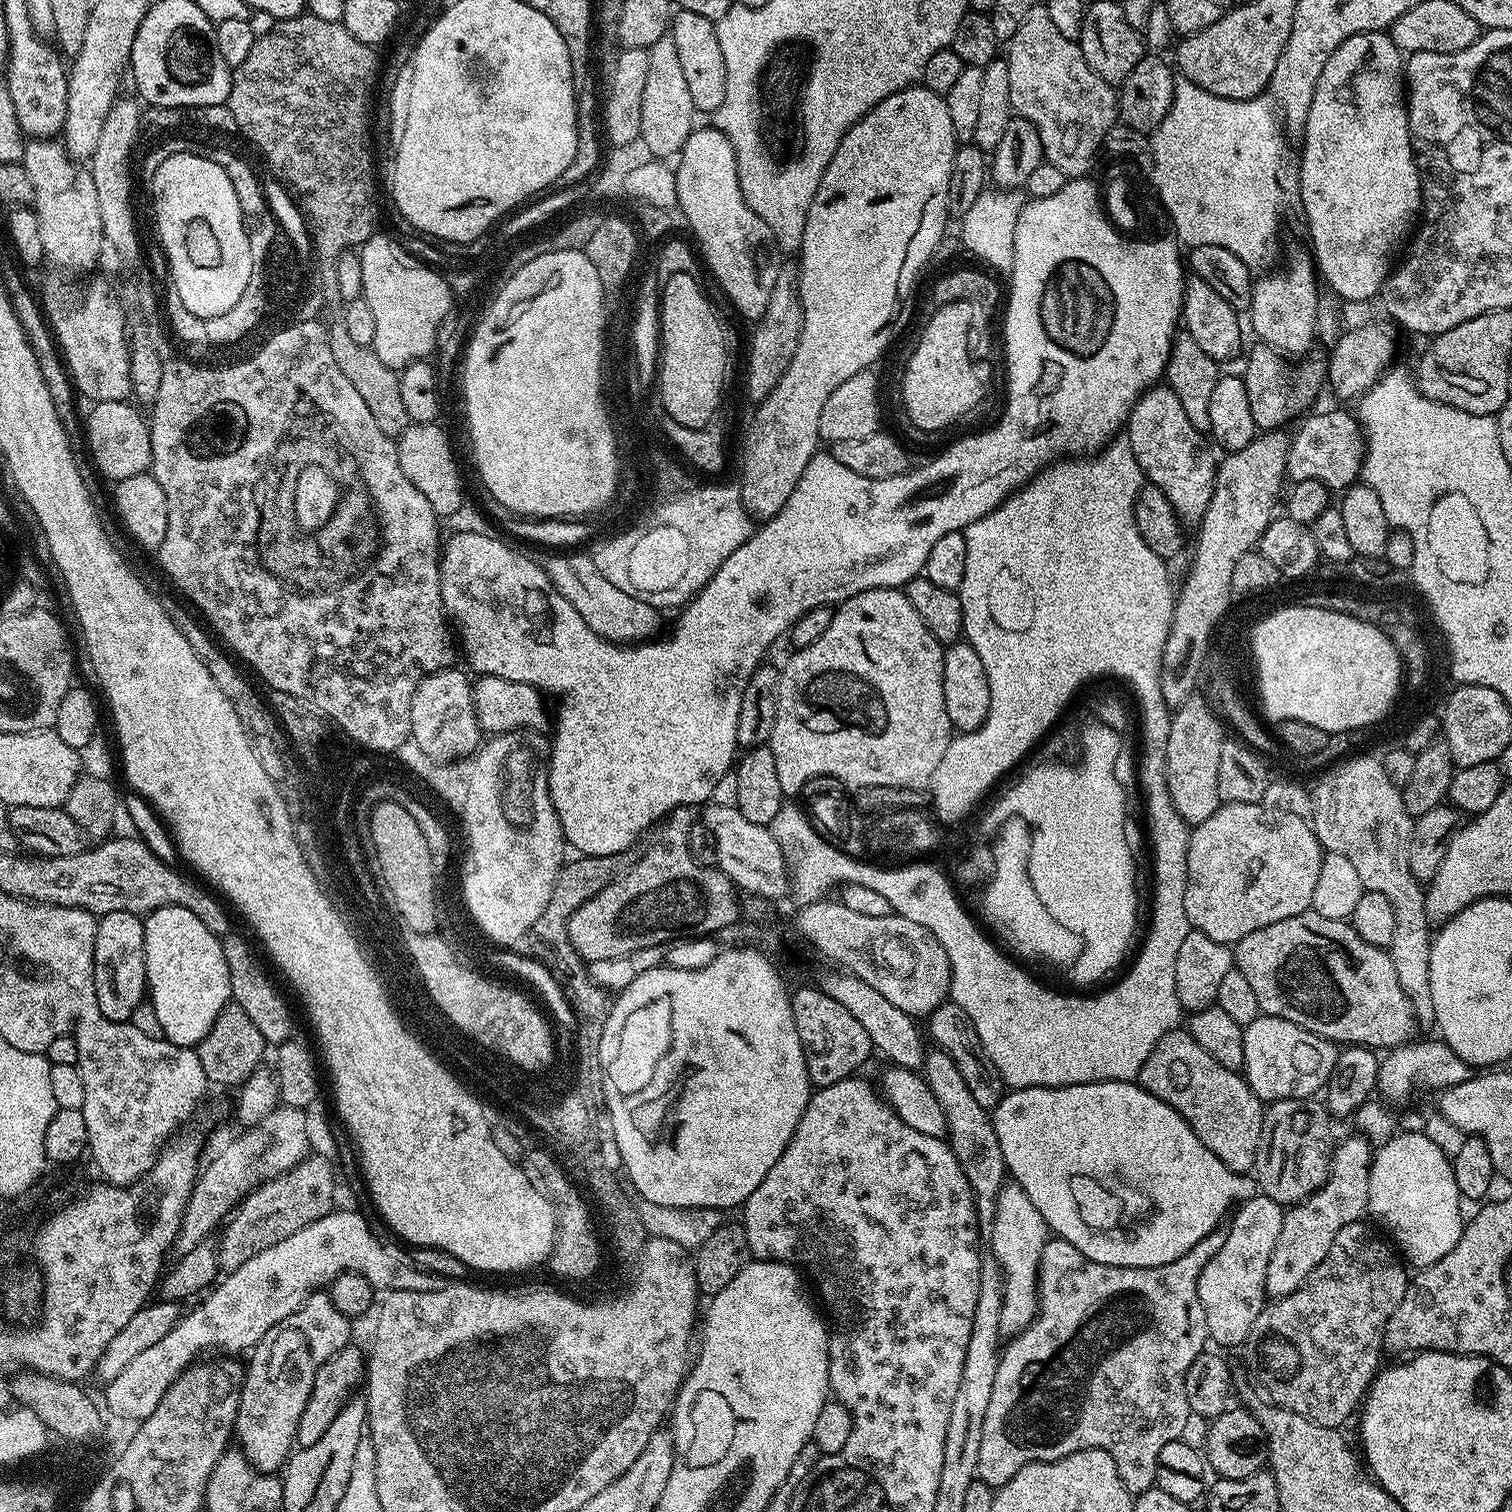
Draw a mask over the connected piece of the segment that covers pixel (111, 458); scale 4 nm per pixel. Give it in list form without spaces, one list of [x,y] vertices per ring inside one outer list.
[[[97,400],[88,412],[88,452],[96,468],[109,482],[134,478],[152,466],[150,424],[140,417],[139,407],[131,408],[128,400]]]

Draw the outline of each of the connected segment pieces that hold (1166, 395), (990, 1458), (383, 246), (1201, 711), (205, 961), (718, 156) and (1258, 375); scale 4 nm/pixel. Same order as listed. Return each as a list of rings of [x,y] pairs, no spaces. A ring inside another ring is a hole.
[[[1167,386],[1149,388],[1132,407],[1126,425],[1126,439],[1130,442],[1132,457],[1144,471],[1147,483],[1153,488],[1164,491],[1166,498],[1170,498],[1174,510],[1180,515],[1181,521],[1189,525],[1192,523],[1192,526],[1199,525],[1214,494],[1218,456],[1212,453],[1213,445],[1206,439],[1205,433],[1199,432],[1190,422],[1190,418],[1186,418],[1186,410],[1182,410],[1182,402],[1178,402],[1178,394],[1174,394],[1174,390]]]
[[[1218,1227],[1210,1234],[1206,1234],[1206,1238],[1202,1238],[1202,1242],[1198,1242],[1198,1246],[1194,1246],[1194,1250],[1182,1254],[1182,1258],[1178,1258],[1166,1266],[1127,1268],[1126,1266],[1106,1266],[1102,1262],[1094,1262],[1090,1258],[1086,1258],[1086,1254],[1082,1254],[1082,1250],[1070,1246],[1070,1242],[1059,1238],[1049,1238],[1046,1246],[1042,1250],[1042,1258],[1040,1259],[1040,1307],[1037,1311],[1036,1318],[1032,1321],[1030,1327],[1025,1328],[1024,1331],[1018,1333],[1017,1336],[1011,1337],[1011,1339],[1003,1345],[1000,1354],[998,1370],[994,1378],[994,1390],[990,1394],[990,1406],[986,1410],[986,1422],[982,1422],[982,1447],[978,1450],[978,1470],[976,1471],[980,1481],[982,1481],[983,1484],[990,1485],[990,1487],[995,1490],[1001,1488],[1006,1482],[1010,1482],[1010,1478],[1014,1478],[1014,1474],[1018,1474],[1018,1470],[1022,1470],[1022,1466],[1030,1466],[1034,1462],[1046,1462],[1047,1460],[1066,1458],[1078,1450],[1097,1448],[1098,1450],[1106,1450],[1106,1454],[1110,1454],[1110,1458],[1114,1458],[1114,1466],[1118,1466],[1118,1478],[1122,1478],[1122,1482],[1128,1492],[1139,1494],[1145,1492],[1147,1488],[1153,1487],[1156,1483],[1156,1471],[1158,1470],[1158,1454],[1162,1454],[1162,1446],[1167,1446],[1168,1443],[1180,1439],[1186,1418],[1189,1414],[1188,1403],[1186,1402],[1186,1370],[1190,1370],[1190,1362],[1194,1362],[1194,1358],[1198,1358],[1198,1354],[1205,1351],[1206,1345],[1209,1343],[1208,1327],[1206,1326],[1206,1310],[1202,1310],[1202,1302],[1198,1298],[1198,1274],[1202,1274],[1202,1266],[1206,1266],[1206,1262],[1210,1262],[1210,1258],[1214,1258],[1214,1254],[1218,1254],[1218,1250],[1222,1250],[1222,1245],[1225,1242],[1226,1231],[1223,1227]]]
[[[373,234],[365,244],[358,249],[358,257],[362,268],[362,299],[370,306],[374,313],[374,342],[370,345],[386,362],[386,366],[397,370],[404,369],[415,360],[423,360],[431,357],[432,347],[438,344],[440,316],[444,316],[444,310],[448,308],[448,302],[454,298],[443,275],[436,273],[428,264],[423,264],[416,256],[411,256],[399,239],[391,240],[388,236]]]
[[[1194,694],[1172,712],[1170,738],[1166,746],[1168,789],[1174,810],[1189,826],[1206,822],[1221,806],[1218,794],[1218,766],[1226,739],[1225,725],[1209,707],[1205,697]]]
[[[162,906],[147,913],[143,921],[147,991],[164,1031],[163,1039],[183,1048],[195,1048],[202,1042],[202,1038],[206,1038],[206,1034],[210,1034],[214,1018],[218,1018],[218,1014],[222,1014],[224,1007],[232,1000],[230,970],[226,966],[226,954],[221,937],[206,930],[206,926],[202,926],[202,922],[198,922],[198,918],[182,906]]]
[[[697,126],[693,128],[690,138],[686,138],[683,153],[684,164],[680,164],[678,178],[678,201],[679,206],[683,207],[683,223],[688,223],[693,238],[700,243],[699,255],[716,275],[729,302],[746,319],[752,320],[751,322],[759,321],[770,302],[770,290],[774,290],[774,282],[778,282],[782,267],[774,234],[770,226],[766,226],[766,222],[762,222],[762,218],[758,218],[758,214],[754,214],[754,210],[750,210],[750,206],[746,206],[742,198],[742,188],[738,182],[738,162],[734,158],[734,146],[730,146],[730,138],[726,138],[726,134],[722,134],[715,126]]]
[[[1256,342],[1248,356],[1248,365],[1242,371],[1246,396],[1250,398],[1250,412],[1260,430],[1280,430],[1295,416],[1303,417],[1308,407],[1326,388],[1326,364],[1323,359],[1304,358],[1291,368],[1289,361],[1275,352],[1269,344]],[[1305,411],[1305,412],[1304,412]],[[1304,412],[1304,413],[1303,413]]]

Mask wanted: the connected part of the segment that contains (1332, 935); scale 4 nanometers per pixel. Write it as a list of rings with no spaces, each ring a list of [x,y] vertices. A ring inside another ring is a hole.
[[[1309,910],[1294,918],[1282,918],[1282,922],[1270,922],[1270,926],[1246,934],[1234,945],[1234,966],[1250,982],[1263,1015],[1286,1018],[1286,1022],[1294,1022],[1337,1045],[1391,1050],[1409,1043],[1418,1032],[1416,1015],[1402,982],[1398,982],[1394,962],[1385,949],[1367,944],[1348,920],[1322,918],[1322,914]]]

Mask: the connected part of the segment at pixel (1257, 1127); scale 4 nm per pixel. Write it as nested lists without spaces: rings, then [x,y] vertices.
[[[1187,1031],[1167,1032],[1154,1046],[1150,1058],[1142,1066],[1138,1083],[1150,1094],[1162,1098],[1194,1130],[1198,1142],[1210,1150],[1230,1170],[1248,1174],[1255,1169],[1258,1146],[1262,1142],[1265,1105],[1250,1090],[1240,1072],[1214,1062]]]

